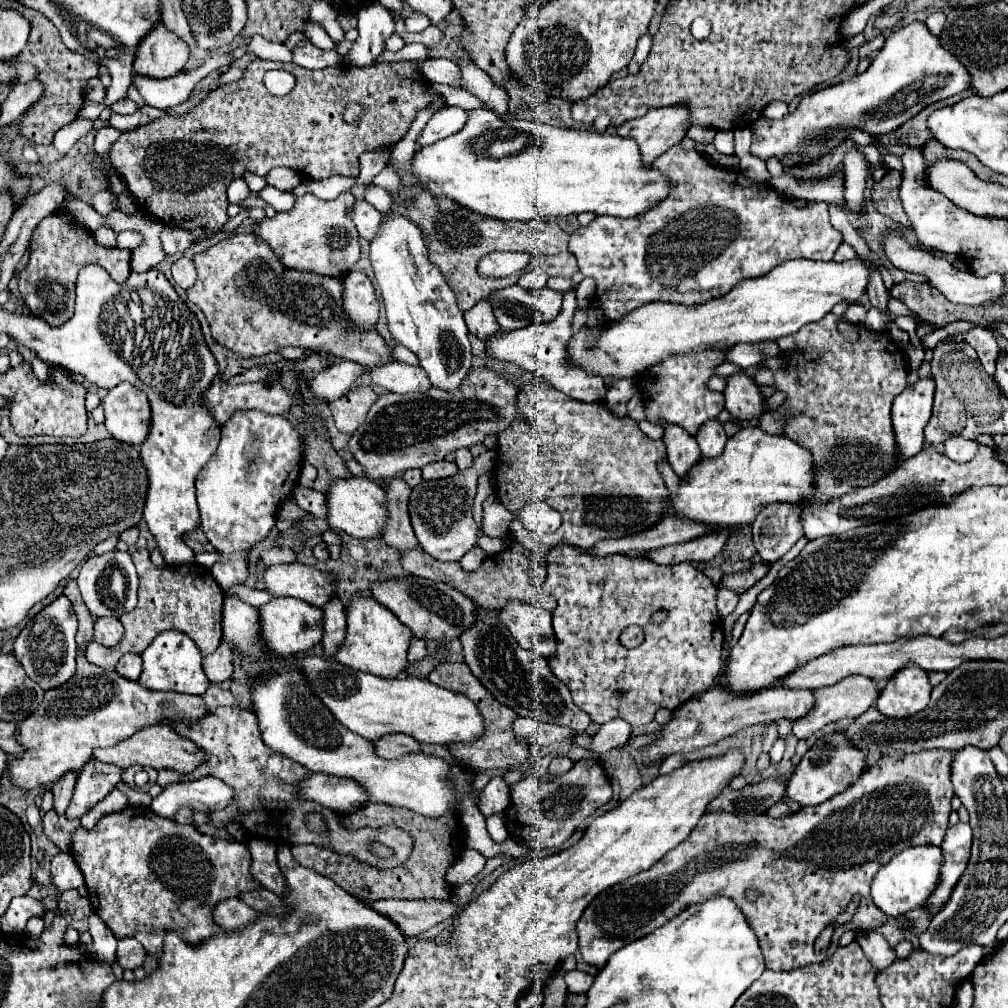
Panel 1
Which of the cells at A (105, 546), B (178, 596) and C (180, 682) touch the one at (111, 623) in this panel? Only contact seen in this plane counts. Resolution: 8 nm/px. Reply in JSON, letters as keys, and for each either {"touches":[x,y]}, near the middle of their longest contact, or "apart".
{"A":"apart","B":{"touches":[118,642]},"C":"apart"}

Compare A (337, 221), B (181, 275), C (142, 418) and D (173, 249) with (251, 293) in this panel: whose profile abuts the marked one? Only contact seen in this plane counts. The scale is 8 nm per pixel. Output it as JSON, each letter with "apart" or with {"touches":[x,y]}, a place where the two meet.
{"A":{"touches":[291,268]},"B":{"touches":[196,276]},"C":"apart","D":{"touches":[215,241]}}

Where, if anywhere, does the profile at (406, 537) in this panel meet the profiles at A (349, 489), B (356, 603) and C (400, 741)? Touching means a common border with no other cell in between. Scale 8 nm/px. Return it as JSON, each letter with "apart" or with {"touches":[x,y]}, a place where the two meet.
{"A":{"touches":[386,511]},"B":"apart","C":"apart"}

